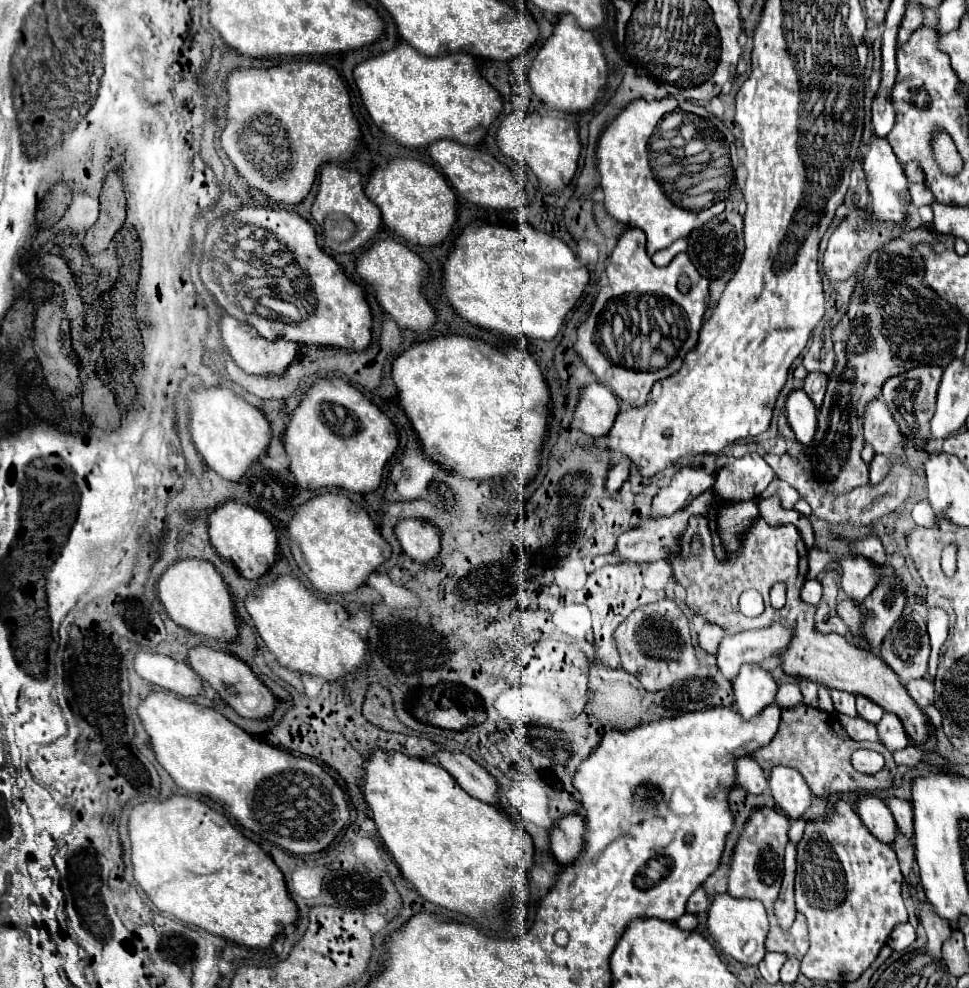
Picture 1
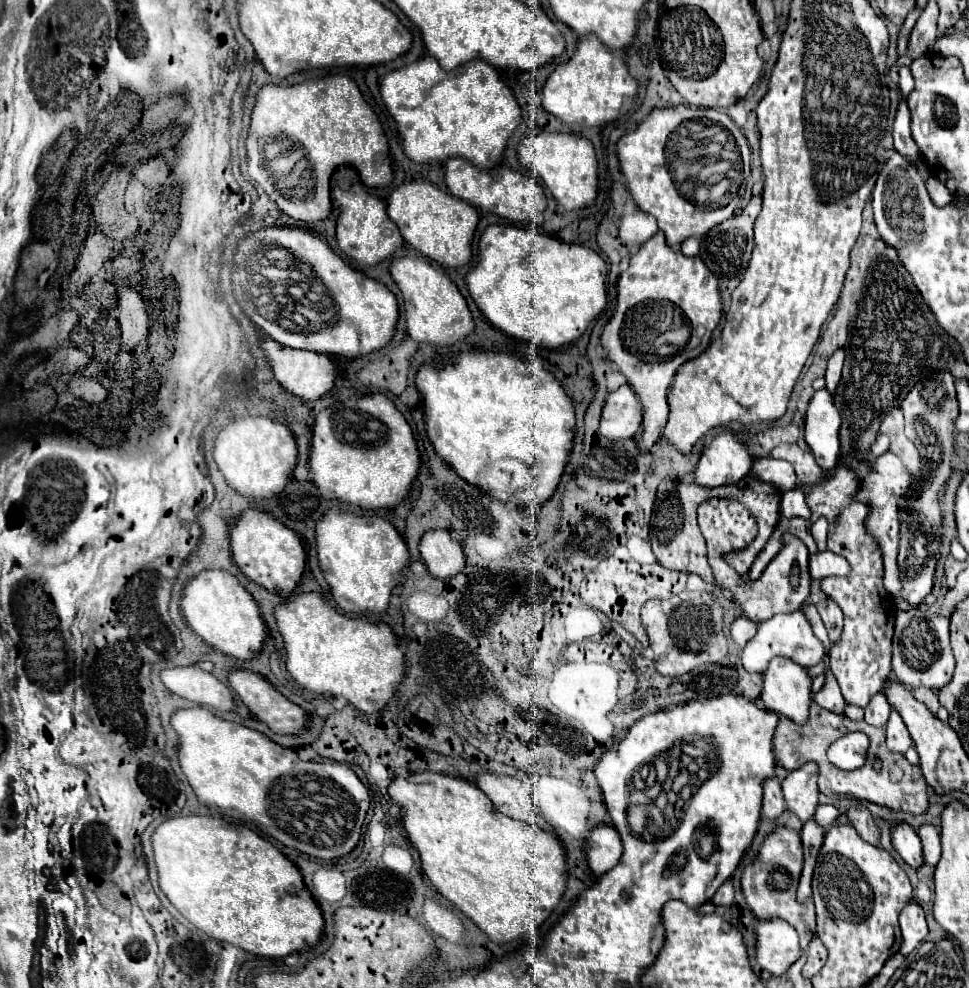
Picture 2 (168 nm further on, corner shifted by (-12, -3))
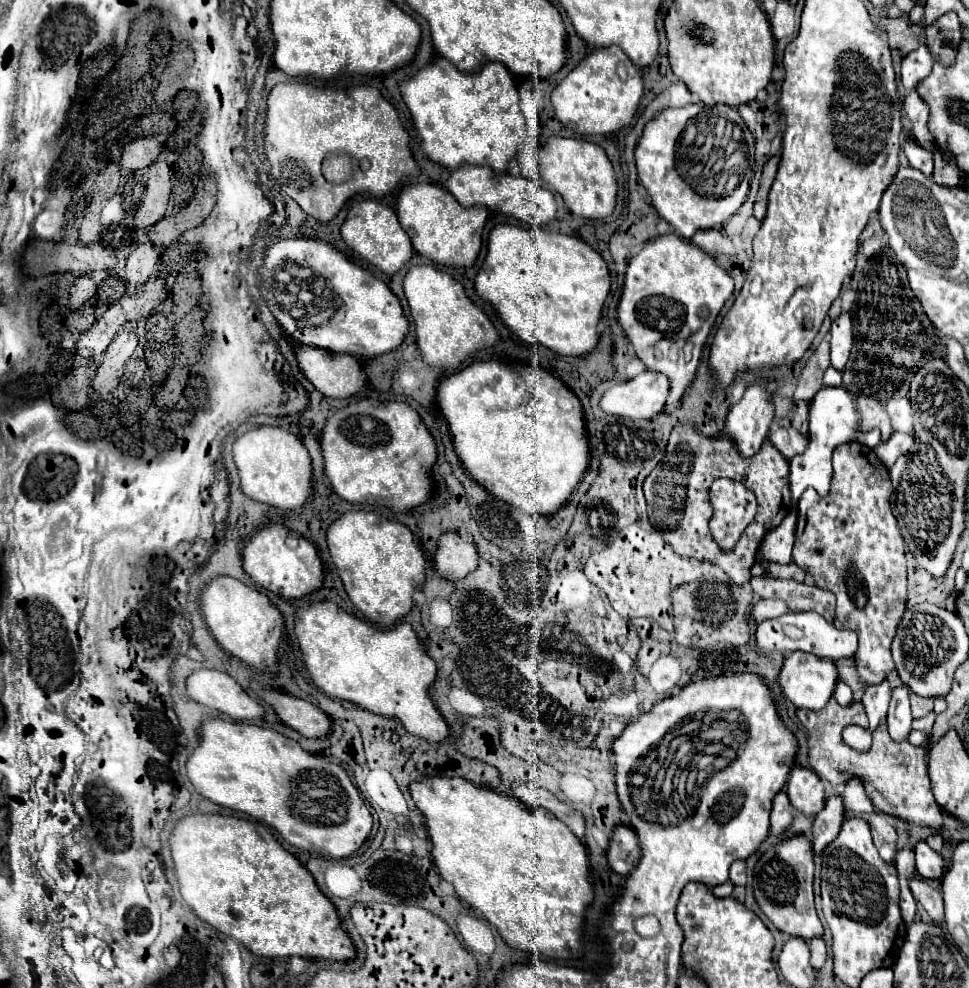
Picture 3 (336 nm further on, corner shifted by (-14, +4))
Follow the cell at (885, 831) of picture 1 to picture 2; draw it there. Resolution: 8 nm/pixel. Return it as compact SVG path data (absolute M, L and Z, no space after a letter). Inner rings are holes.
M899 822L891 828L891 842L893 848L897 850L897 854L911 866L911 868L919 868L923 862L923 854L921 854L921 840L917 836L917 832L905 824Z

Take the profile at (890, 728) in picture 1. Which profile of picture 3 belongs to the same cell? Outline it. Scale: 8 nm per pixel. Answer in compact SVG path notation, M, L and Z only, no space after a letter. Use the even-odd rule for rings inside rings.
M901 685L893 689L891 703L889 703L889 713L887 713L887 725L889 725L889 735L895 741L905 741L907 735L911 733L911 707L909 707L909 687Z

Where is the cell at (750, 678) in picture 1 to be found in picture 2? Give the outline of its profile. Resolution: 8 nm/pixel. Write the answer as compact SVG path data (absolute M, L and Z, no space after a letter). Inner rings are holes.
M773 658L767 670L763 672L763 688L759 698L769 712L783 714L793 722L805 722L805 718L809 716L809 704L811 704L811 678L807 676L803 666L789 662L785 658Z

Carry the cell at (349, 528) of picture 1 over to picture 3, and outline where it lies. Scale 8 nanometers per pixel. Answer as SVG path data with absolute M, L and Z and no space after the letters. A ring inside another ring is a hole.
M351 511L331 523L327 545L349 599L369 621L391 627L411 611L413 591L425 585L425 555L405 525L373 511Z

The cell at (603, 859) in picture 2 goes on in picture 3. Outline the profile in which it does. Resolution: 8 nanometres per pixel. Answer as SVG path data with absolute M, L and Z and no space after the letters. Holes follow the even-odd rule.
M625 825L615 827L615 835L611 835L611 847L607 851L607 861L611 869L619 875L627 875L635 869L639 859L641 859L641 847L637 833Z

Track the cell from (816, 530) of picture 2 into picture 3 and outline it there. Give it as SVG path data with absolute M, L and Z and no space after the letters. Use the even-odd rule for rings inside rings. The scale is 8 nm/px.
M838 680L835 685L835 699L841 705L849 705L851 703L851 687L841 680Z

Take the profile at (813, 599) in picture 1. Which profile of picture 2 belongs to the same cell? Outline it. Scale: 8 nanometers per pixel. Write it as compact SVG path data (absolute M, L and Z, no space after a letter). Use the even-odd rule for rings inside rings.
M803 610L791 612L791 614L777 614L769 620L761 622L757 628L757 634L745 644L743 654L741 654L741 662L743 662L743 668L747 672L761 672L761 670L765 670L769 660L777 658L777 656L789 658L789 660L805 666L805 668L823 660L823 646L815 638L811 622Z

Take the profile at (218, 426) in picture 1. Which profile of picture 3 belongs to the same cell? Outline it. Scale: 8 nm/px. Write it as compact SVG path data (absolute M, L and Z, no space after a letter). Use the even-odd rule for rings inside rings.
M257 427L241 435L233 445L233 459L239 469L241 487L247 497L253 501L277 507L299 511L313 497L311 487L311 457L301 443L301 439L281 427Z

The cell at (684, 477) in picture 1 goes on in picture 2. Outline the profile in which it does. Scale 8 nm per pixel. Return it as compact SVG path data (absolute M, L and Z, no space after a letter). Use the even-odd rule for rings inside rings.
M721 434L709 444L709 448L703 450L693 472L695 484L703 488L737 484L743 476L747 476L751 464L753 458L745 446L739 446L731 434Z

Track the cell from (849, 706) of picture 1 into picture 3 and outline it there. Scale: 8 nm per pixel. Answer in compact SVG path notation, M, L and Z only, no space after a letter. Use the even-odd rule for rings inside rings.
M847 443L847 445L839 445L835 451L833 451L833 479L831 479L831 491L829 495L821 497L815 489L807 487L799 499L799 517L797 517L797 529L795 529L795 547L793 547L793 561L799 565L799 567L805 567L807 573L811 573L811 577L815 579L815 585L819 589L827 589L831 593L835 593L837 597L837 609L835 609L835 627L849 627L851 631L855 631L859 635L859 651L855 655L857 659L857 671L859 671L859 677L871 685L871 683L881 683L887 673L895 667L893 665L893 659L891 659L891 641L895 637L895 631L897 631L897 625L905 613L905 601L907 601L907 565L905 565L905 543L903 543L903 537L901 537L901 529L897 525L897 519L895 515L891 513L891 503L889 503L889 495L893 491L893 485L891 485L891 479L889 479L889 469L885 465L881 465L881 461L877 459L875 451L861 445L861 443Z

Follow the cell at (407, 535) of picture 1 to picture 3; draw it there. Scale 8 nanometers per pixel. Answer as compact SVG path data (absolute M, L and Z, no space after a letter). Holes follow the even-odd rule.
M459 533L443 535L439 551L435 553L435 569L443 579L459 581L473 569L477 569L477 549L471 541Z

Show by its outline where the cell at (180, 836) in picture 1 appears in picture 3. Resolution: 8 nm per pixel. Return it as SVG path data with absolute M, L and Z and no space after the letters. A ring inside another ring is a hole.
M189 815L185 819L181 819L171 835L171 855L175 861L175 871L177 871L177 879L179 879L179 891L181 897L185 899L185 903L193 909L193 913L203 919L205 923L209 923L211 927L215 927L217 931L235 937L239 943L243 943L251 953L259 955L259 957L309 957L309 959L325 959L325 961L351 961L357 955L357 949L351 941L351 937L347 935L347 931L341 927L341 919L335 911L335 905L331 903L331 899L327 899L321 889L317 887L313 875L289 853L285 851L279 841L269 833L267 827L263 827L257 821L247 821L247 819L239 819L239 817L227 817L227 815Z

